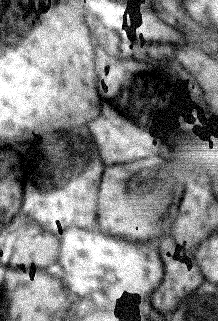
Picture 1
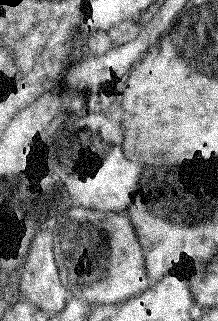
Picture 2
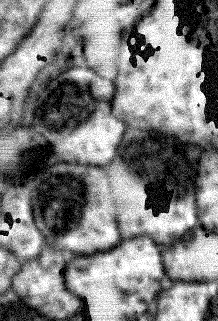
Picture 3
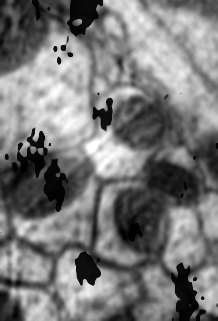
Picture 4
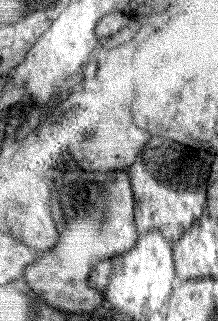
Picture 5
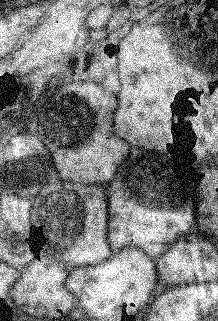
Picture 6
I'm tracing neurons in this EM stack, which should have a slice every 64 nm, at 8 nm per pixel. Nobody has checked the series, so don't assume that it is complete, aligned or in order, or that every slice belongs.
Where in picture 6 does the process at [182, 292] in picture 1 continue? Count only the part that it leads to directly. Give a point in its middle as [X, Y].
[41, 293]

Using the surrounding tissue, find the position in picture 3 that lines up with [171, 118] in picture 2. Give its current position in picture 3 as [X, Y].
[154, 84]

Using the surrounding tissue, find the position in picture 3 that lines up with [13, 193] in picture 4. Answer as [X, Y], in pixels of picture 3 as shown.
[190, 170]

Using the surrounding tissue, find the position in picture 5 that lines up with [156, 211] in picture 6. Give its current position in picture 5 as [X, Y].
[174, 193]

